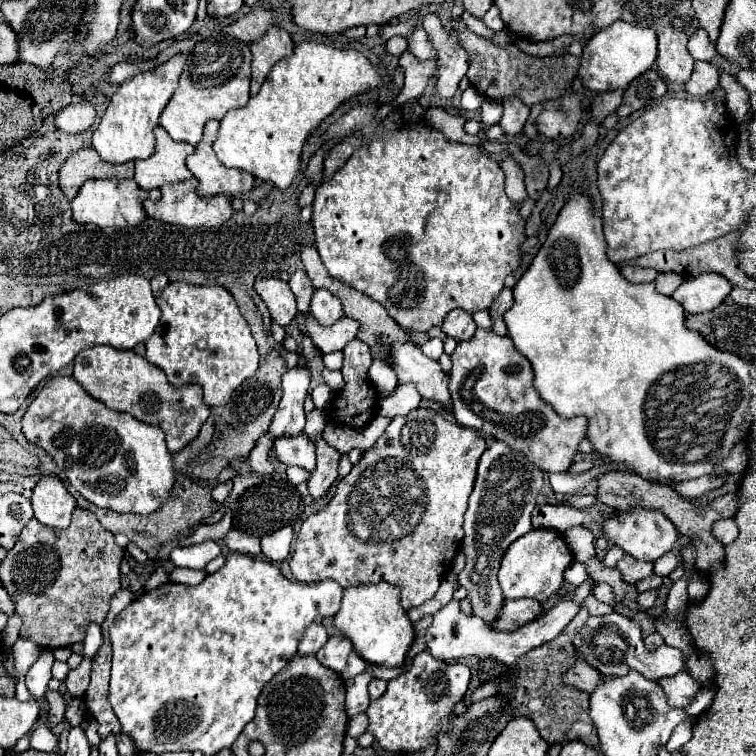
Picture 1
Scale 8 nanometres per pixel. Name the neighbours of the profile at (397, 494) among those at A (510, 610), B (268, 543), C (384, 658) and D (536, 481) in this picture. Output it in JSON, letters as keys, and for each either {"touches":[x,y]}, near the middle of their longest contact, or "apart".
{"A":"apart","B":{"touches":[291,549]},"C":{"touches":[385,582]},"D":{"touches":[469,497]}}

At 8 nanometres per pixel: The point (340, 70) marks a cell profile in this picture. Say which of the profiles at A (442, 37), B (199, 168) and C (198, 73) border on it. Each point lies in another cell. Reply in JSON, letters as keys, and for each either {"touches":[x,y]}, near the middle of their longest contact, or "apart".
{"A":"apart","B":{"touches":[217,155]},"C":{"touches":[235,108]}}

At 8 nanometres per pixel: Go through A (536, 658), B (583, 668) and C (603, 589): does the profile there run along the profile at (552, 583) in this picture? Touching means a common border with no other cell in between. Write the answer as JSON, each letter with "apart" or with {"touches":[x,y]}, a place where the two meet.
{"A":"apart","B":"apart","C":"apart"}

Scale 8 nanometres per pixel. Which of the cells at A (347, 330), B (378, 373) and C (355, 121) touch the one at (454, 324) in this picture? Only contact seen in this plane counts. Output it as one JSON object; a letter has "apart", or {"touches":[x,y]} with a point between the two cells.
{"A":"apart","B":"apart","C":{"touches":[456,308]}}

